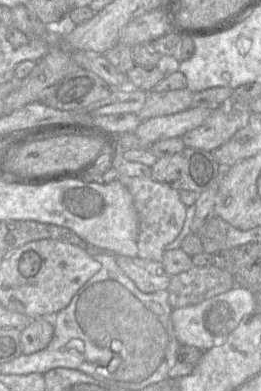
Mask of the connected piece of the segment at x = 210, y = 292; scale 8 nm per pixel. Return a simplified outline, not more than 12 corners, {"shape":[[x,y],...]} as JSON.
{"shape":[[197,267],[174,275],[168,302],[175,310],[235,286],[230,271]]}

